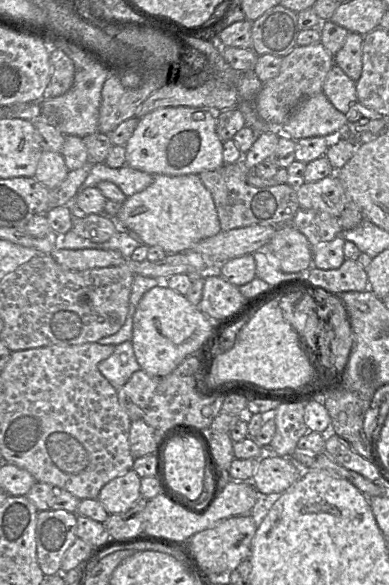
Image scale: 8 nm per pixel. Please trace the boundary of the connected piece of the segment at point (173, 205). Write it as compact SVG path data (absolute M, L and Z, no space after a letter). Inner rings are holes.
M197 174L155 175L153 182L147 188L126 198L116 215L116 222L121 229L136 233L142 245L158 246L167 254L189 250L201 240L221 231L212 195Z

